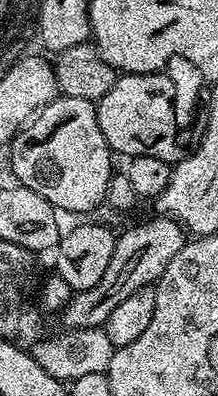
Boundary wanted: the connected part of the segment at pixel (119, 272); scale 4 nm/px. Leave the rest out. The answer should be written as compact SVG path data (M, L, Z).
M158 216L116 236L113 259L109 259L109 267L105 270L105 275L101 275L101 283L97 283L97 287L92 289L76 292L63 306L61 318L63 317L64 330L100 328L109 319L113 307L119 306L126 297L133 295L133 291L158 282L165 267L173 263L173 255L177 255L177 251L181 251L185 244L183 226L169 216Z

